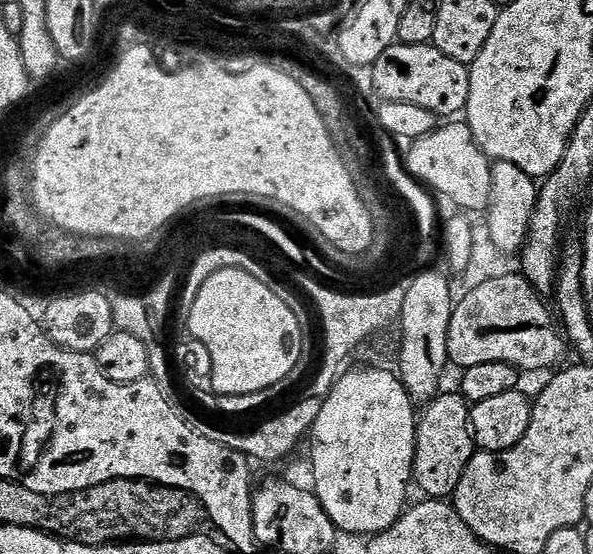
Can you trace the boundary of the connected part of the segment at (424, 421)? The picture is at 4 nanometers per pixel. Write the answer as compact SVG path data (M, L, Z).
M438 393L420 411L417 420L417 443L413 461L413 482L429 500L449 500L457 493L459 480L475 453L473 429L469 423L470 403L462 393Z

